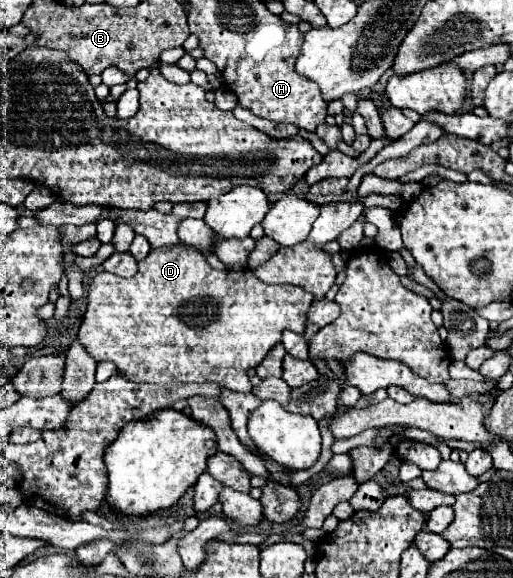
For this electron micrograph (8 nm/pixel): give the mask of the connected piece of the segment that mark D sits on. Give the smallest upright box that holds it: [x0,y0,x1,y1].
[77,243,313,393]

